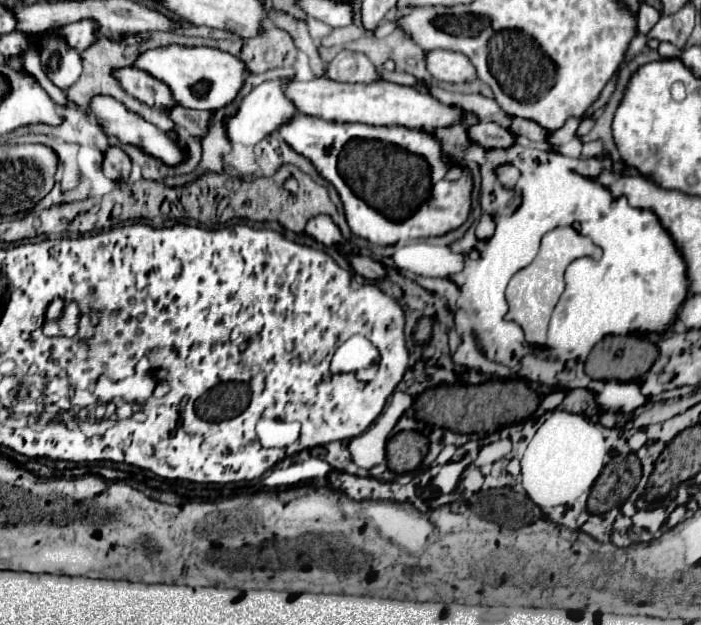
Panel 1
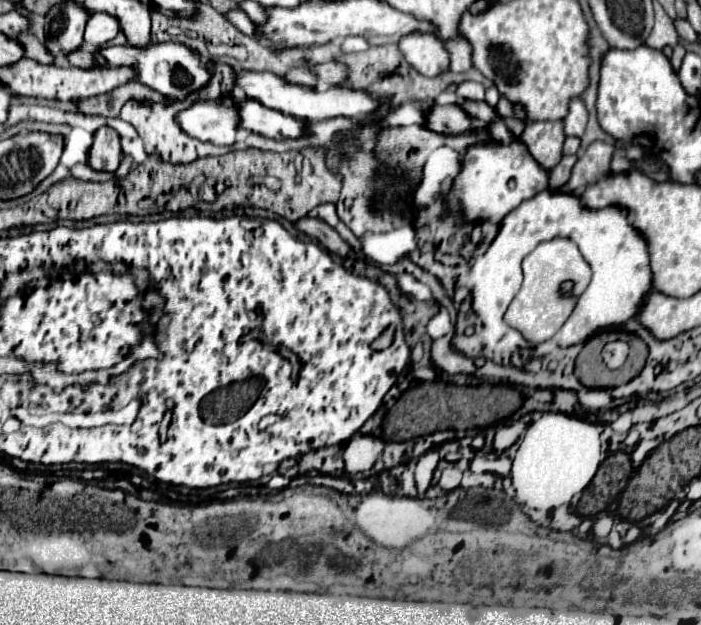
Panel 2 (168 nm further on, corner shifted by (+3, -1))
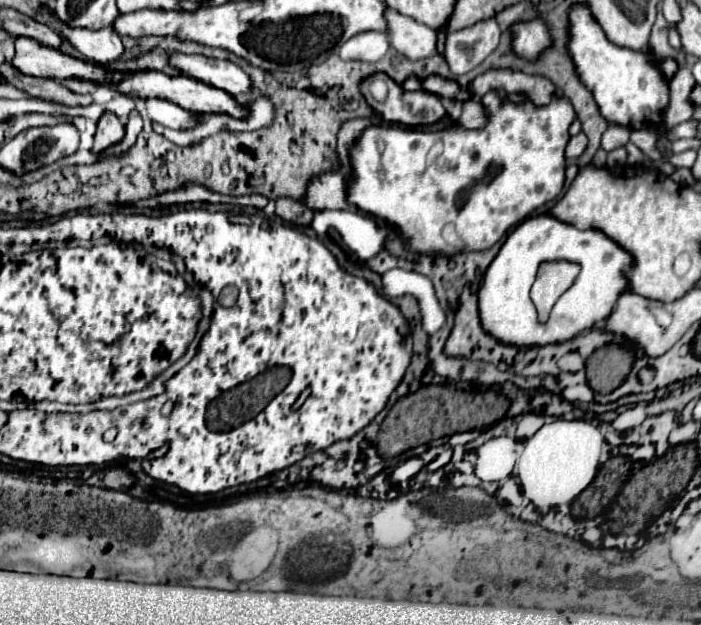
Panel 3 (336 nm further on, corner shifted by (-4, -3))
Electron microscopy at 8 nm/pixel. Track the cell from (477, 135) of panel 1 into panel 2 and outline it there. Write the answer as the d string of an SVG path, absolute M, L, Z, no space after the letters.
M432 104L430 110L426 112L424 126L440 134L464 134L470 132L472 122L458 104L448 104L448 106Z

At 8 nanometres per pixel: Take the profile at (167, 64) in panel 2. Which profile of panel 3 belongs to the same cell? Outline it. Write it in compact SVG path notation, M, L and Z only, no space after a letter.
M63 26L65 38L71 42L73 48L77 48L87 58L109 64L123 56L123 44L121 38L113 32L113 28L101 28L101 30L87 30L87 28L69 28Z

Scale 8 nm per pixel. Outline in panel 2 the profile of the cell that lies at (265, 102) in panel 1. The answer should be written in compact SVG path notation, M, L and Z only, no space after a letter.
M196 102L176 114L176 124L192 138L230 146L236 140L240 118L236 118L236 108L228 106L228 102Z

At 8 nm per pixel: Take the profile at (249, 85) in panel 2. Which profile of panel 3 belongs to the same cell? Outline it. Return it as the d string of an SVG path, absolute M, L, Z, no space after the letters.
M173 54L171 66L193 76L195 80L221 88L229 94L245 94L245 96L253 94L253 84L251 84L251 78L247 76L247 72L243 72L237 64L233 64L229 60Z

